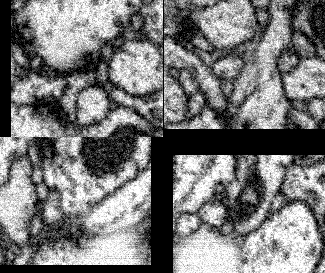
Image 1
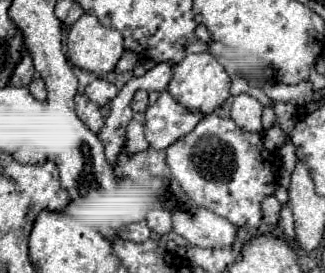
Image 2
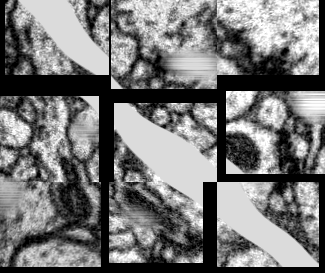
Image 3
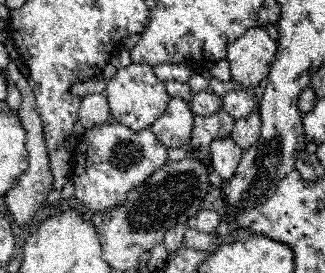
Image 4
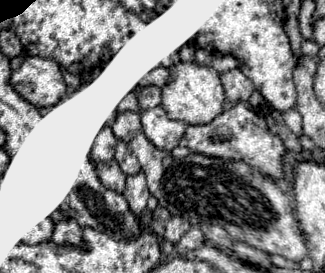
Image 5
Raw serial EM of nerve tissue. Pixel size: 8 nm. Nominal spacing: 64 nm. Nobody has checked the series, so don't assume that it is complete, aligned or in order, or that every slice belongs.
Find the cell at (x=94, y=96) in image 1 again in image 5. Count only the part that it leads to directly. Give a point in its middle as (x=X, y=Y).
(x=236, y=89)

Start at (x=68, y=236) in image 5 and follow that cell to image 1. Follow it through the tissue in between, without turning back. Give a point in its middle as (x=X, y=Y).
(x=300, y=124)

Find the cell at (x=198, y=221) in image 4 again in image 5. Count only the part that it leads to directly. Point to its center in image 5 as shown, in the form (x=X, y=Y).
(x=175, y=228)

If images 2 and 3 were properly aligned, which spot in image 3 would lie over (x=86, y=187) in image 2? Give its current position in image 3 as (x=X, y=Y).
(x=75, y=202)

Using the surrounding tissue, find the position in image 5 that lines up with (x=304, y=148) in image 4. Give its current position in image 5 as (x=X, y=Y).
(x=65, y=213)

